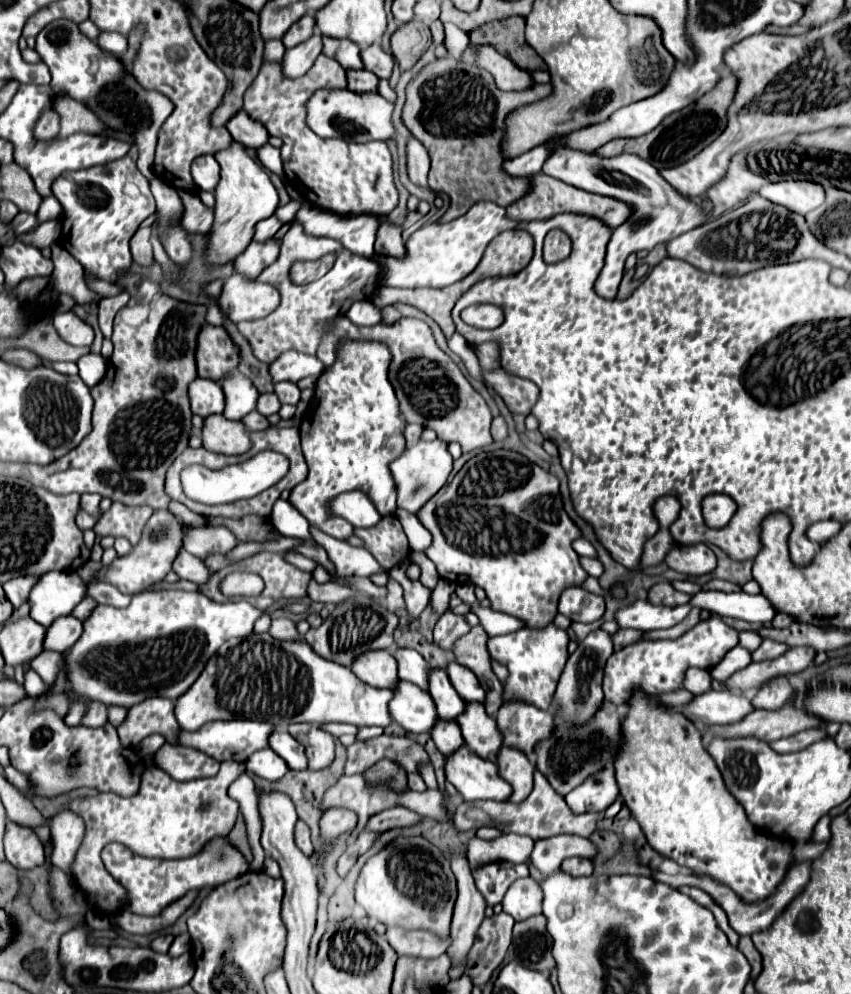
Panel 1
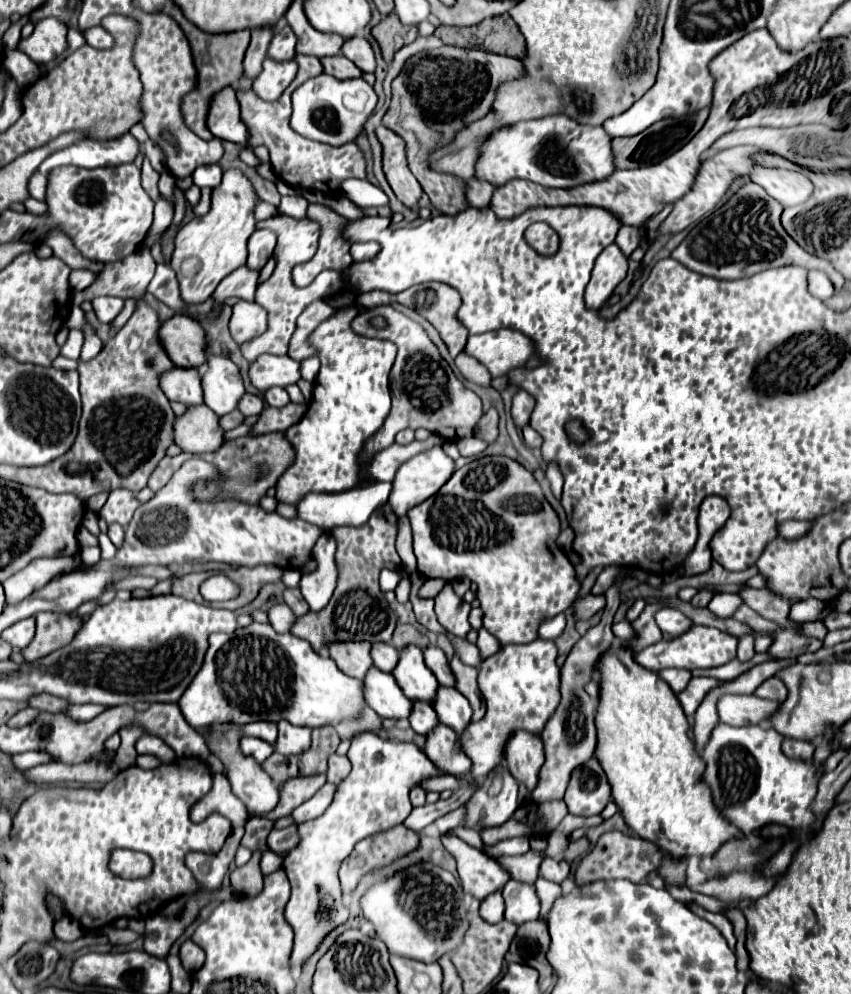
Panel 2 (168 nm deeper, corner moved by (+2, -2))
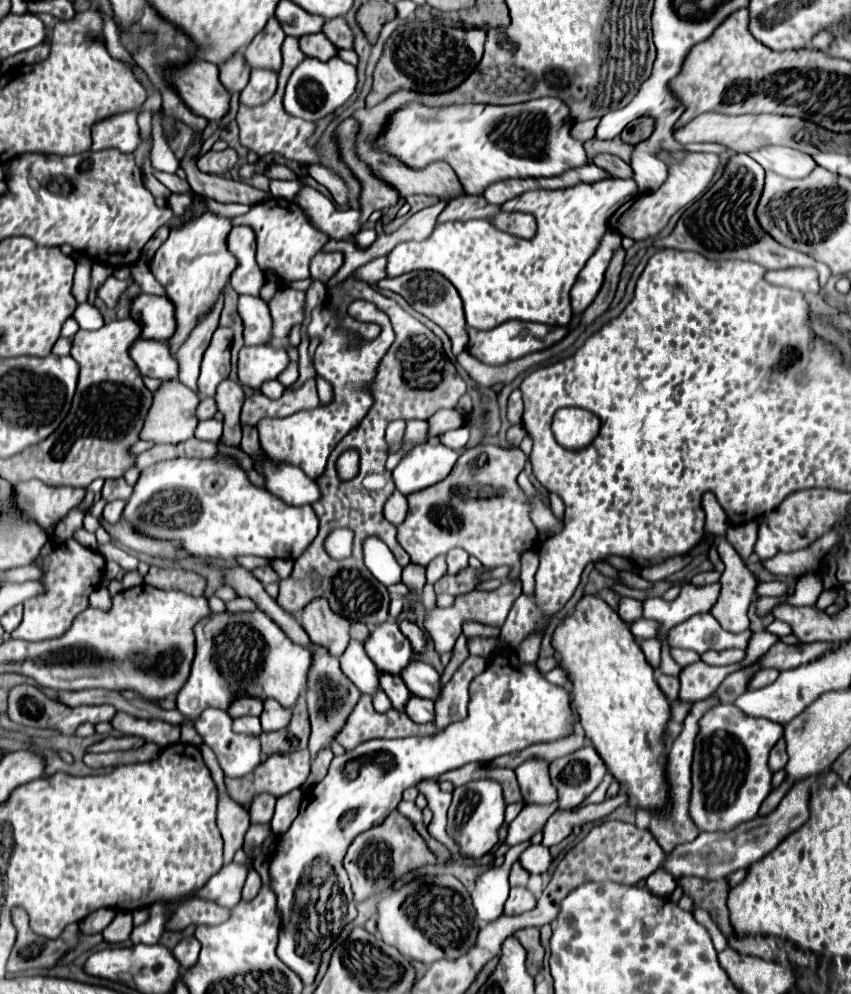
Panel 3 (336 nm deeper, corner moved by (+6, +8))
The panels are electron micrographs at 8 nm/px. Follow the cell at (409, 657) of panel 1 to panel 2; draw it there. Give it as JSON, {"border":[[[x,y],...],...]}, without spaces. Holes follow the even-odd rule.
{"border":[[[376,642],[376,644],[372,644],[372,662],[376,668],[380,668],[384,672],[392,672],[392,668],[398,662],[398,650],[392,648],[390,644]]]}

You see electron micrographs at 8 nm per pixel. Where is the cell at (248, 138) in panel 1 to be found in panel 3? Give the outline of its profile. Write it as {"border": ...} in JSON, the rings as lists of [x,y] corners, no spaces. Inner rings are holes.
{"border":[[[206,60],[200,64],[192,64],[192,68],[184,68],[176,80],[176,92],[184,96],[184,102],[192,112],[198,116],[220,122],[230,112],[230,98],[232,94],[222,86],[218,78],[218,66]]]}

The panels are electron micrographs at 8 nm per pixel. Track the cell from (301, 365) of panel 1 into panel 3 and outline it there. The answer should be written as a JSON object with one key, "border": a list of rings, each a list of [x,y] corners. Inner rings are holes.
{"border":[[[270,344],[244,346],[238,360],[240,382],[258,390],[266,380],[278,378],[278,374],[288,366],[286,348],[276,348]]]}

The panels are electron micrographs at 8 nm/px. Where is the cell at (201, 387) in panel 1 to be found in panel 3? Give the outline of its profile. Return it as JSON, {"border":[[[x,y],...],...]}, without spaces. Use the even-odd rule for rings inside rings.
{"border":[[[136,340],[132,346],[132,360],[138,364],[142,376],[158,380],[178,380],[180,368],[170,346],[154,340]]]}

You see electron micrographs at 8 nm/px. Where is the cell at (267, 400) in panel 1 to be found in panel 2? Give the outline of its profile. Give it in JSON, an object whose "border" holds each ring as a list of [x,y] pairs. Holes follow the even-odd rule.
{"border":[[[244,394],[244,398],[240,398],[240,402],[238,402],[238,410],[244,416],[256,416],[264,410],[264,400],[254,394]]]}

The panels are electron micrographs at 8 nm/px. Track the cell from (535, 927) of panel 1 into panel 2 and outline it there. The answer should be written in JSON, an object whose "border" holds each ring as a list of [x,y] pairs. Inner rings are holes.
{"border":[[[542,920],[526,922],[518,926],[516,938],[512,940],[506,960],[528,964],[540,972],[540,978],[546,978],[552,974],[552,968],[546,960],[548,944],[550,944],[550,934],[548,934],[548,926]]]}

